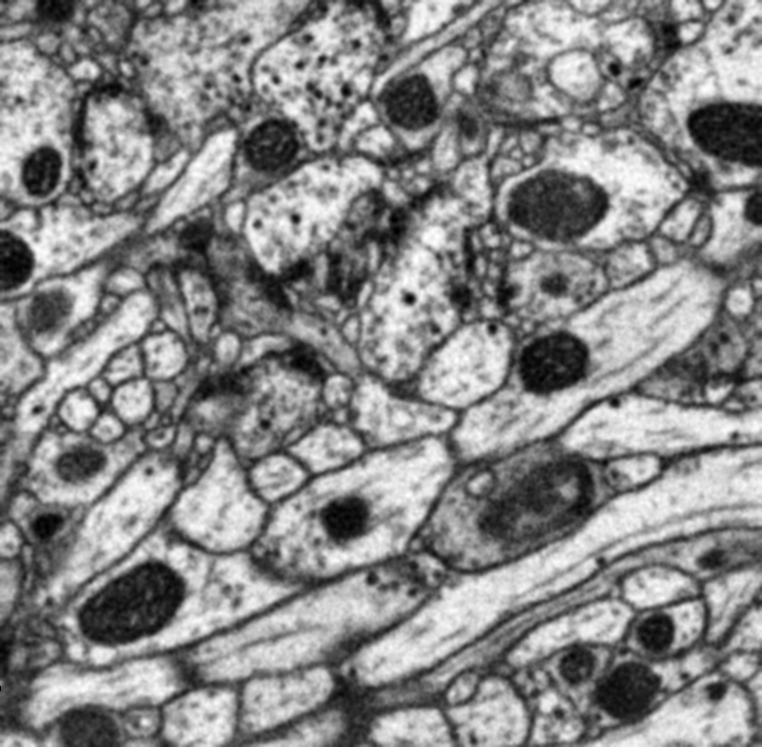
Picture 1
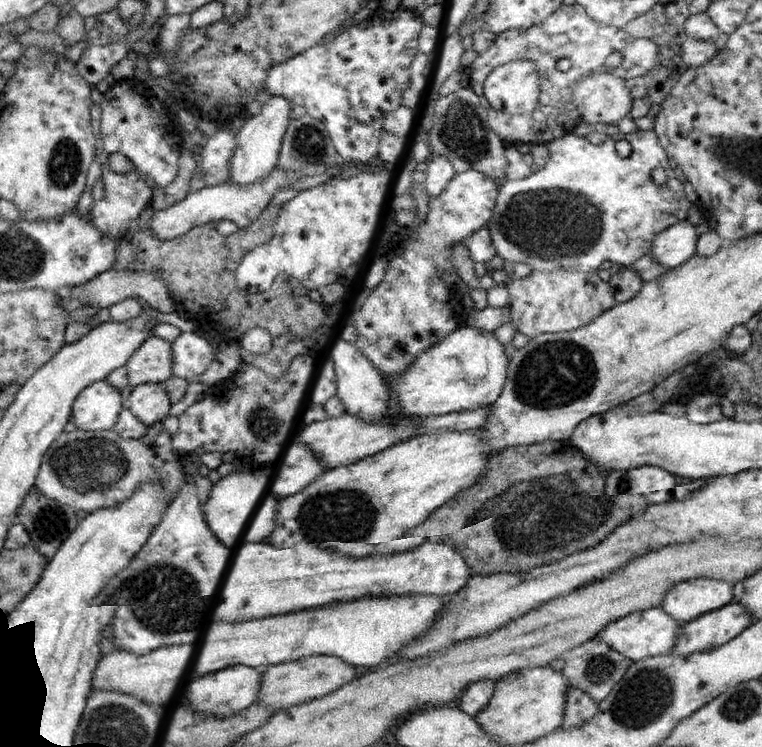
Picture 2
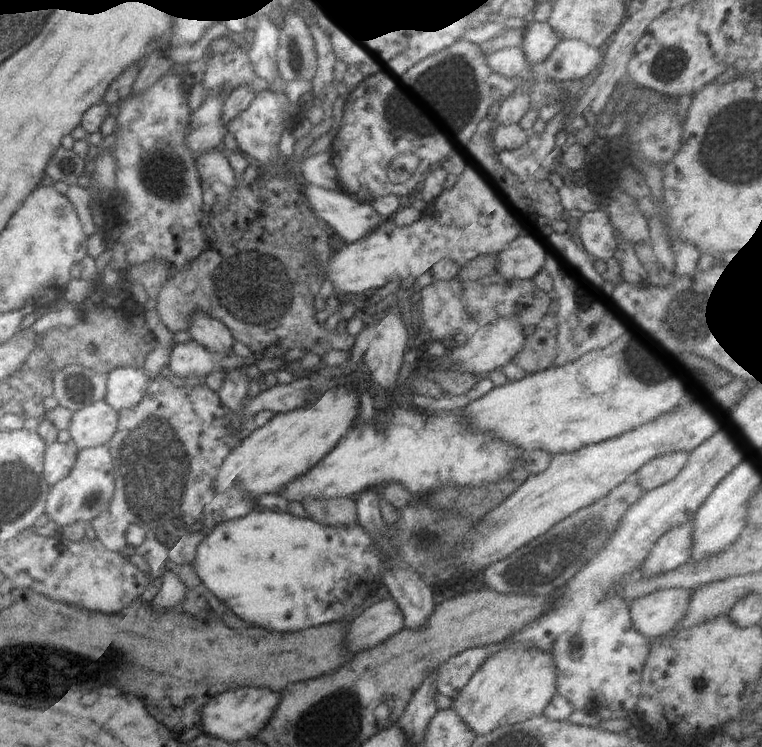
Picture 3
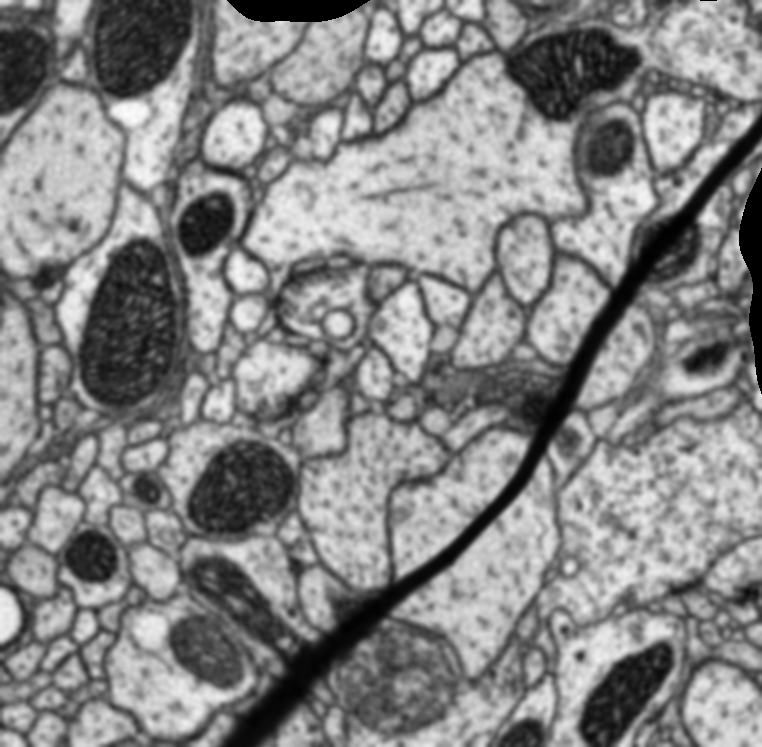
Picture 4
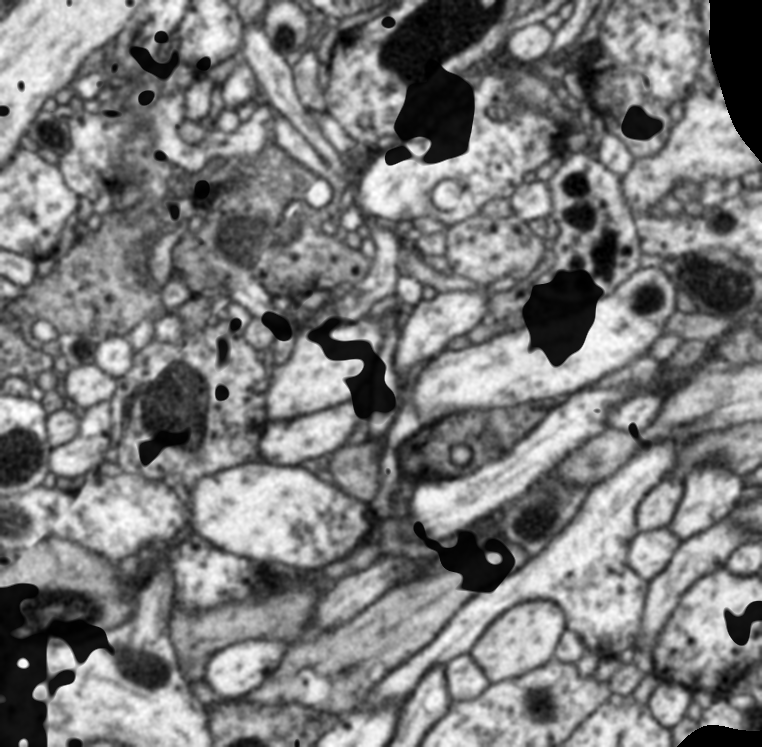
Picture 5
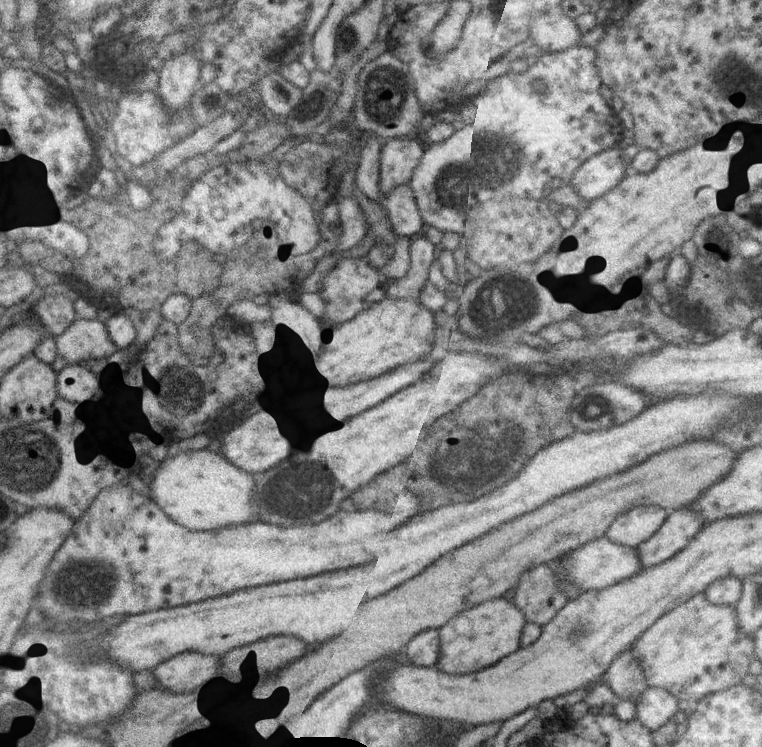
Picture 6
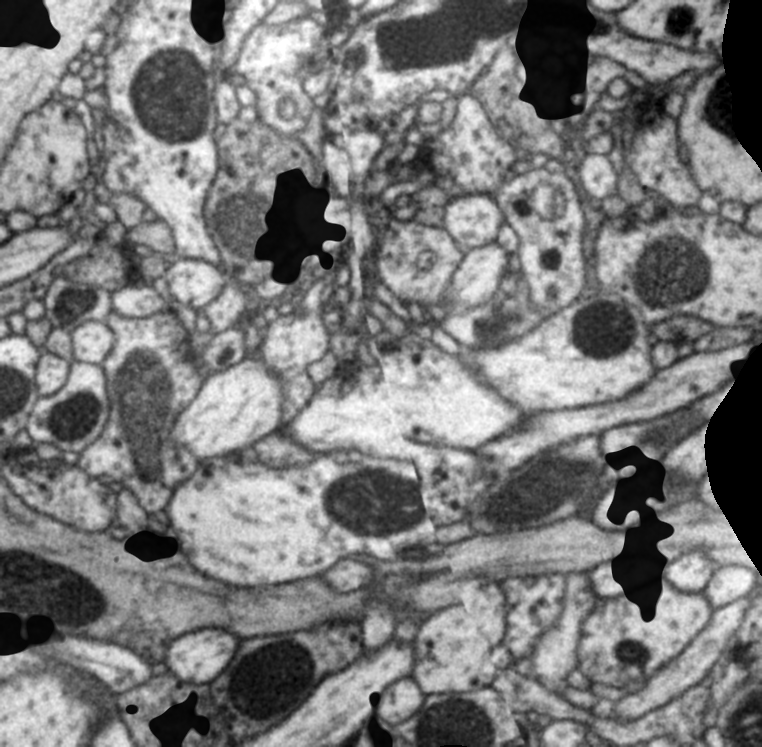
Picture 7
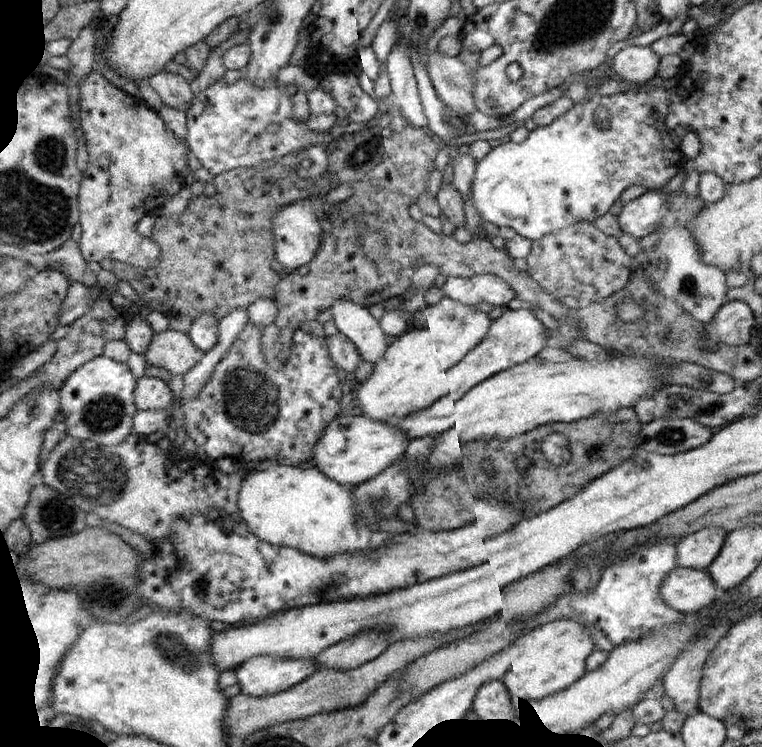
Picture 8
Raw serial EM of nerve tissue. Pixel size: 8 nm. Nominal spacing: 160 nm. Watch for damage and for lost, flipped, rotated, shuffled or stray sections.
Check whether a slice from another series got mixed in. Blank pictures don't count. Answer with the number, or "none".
4

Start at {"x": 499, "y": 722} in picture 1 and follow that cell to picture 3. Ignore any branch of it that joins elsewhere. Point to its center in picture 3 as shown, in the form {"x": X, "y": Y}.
{"x": 513, "y": 686}

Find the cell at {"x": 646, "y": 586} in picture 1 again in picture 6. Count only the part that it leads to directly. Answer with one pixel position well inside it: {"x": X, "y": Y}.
{"x": 637, "y": 526}

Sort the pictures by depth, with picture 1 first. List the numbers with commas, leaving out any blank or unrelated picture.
1, 2, 6, 8, 5, 3, 7

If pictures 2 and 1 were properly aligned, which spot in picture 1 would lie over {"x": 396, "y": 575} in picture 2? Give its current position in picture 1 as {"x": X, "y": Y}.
{"x": 377, "y": 579}

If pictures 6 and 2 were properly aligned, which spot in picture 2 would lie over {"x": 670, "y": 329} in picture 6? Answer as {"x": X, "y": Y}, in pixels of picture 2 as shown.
{"x": 718, "y": 410}

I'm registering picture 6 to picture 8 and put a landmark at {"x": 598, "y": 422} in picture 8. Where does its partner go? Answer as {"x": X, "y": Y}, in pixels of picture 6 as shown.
{"x": 537, "y": 395}

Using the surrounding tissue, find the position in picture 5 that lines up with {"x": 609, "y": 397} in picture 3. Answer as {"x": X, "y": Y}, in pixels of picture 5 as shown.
{"x": 601, "y": 344}

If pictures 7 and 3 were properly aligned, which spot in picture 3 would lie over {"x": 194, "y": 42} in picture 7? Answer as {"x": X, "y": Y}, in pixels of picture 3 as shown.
{"x": 179, "y": 111}

